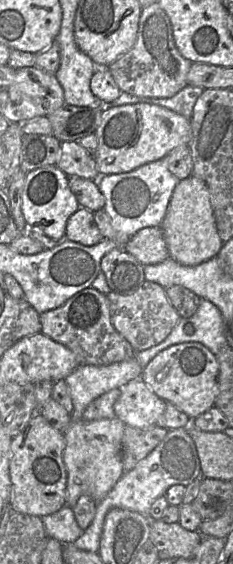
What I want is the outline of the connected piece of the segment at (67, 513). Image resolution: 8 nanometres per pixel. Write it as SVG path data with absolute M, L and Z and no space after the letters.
M64 505L57 512L41 517L45 532L49 538L65 543L73 543L83 533L79 527L72 507Z

